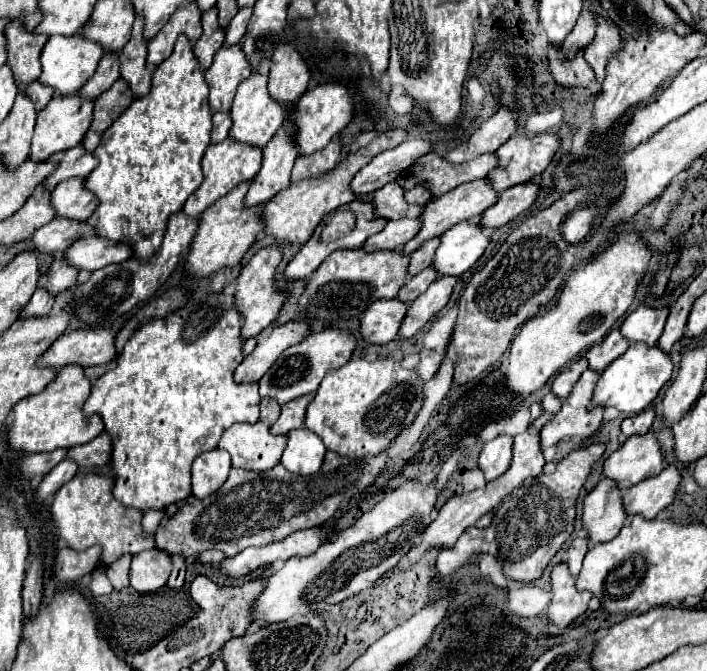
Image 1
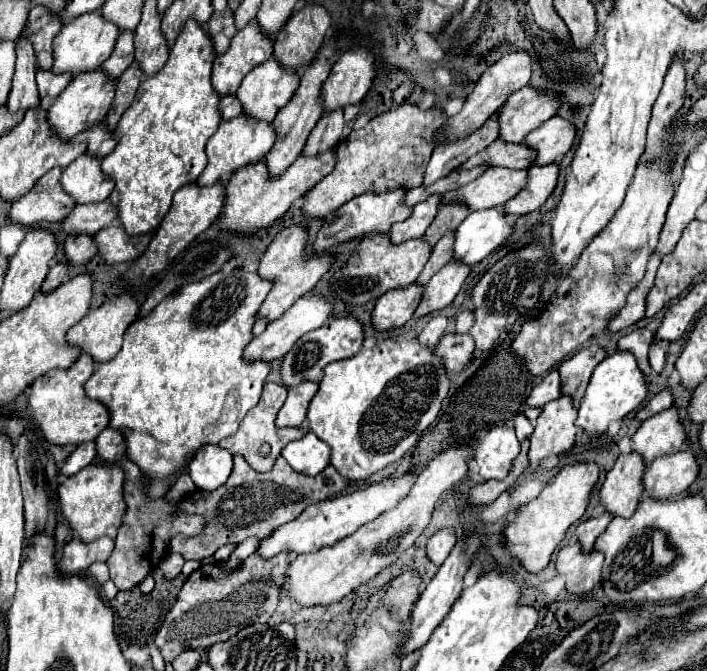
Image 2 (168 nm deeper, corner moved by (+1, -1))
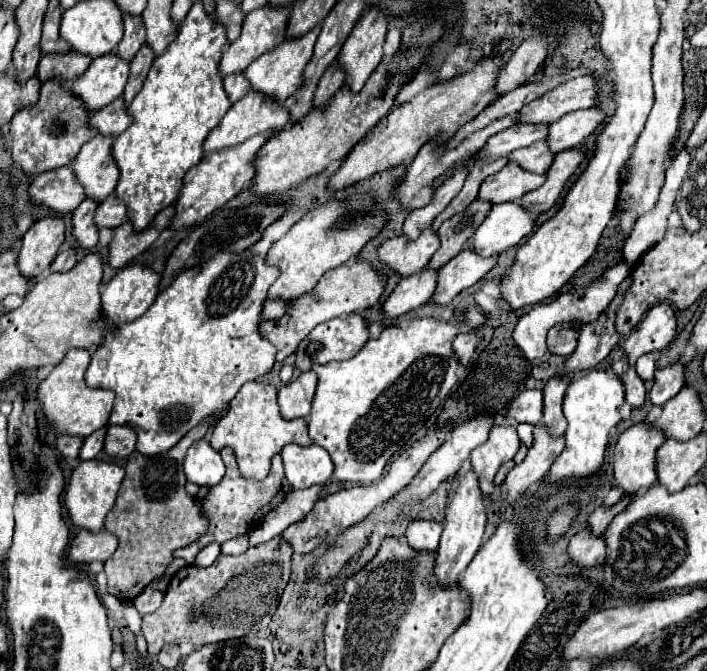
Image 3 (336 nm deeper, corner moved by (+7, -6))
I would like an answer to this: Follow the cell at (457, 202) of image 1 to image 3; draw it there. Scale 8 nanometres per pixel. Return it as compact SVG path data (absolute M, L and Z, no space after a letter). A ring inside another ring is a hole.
M507 163L501 171L489 175L489 179L481 183L477 199L485 199L491 205L507 203L521 199L525 193L541 187L543 183L545 183L545 175L527 173L515 163Z

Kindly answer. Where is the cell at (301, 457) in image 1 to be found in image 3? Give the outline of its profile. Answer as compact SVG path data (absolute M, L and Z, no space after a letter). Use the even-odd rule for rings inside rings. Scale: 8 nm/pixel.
M287 445L281 451L285 475L295 489L327 483L333 473L333 461L329 453L319 445Z

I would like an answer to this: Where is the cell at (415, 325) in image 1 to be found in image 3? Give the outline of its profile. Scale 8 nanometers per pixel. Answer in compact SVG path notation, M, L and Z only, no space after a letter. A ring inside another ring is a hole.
M463 249L437 271L437 289L429 303L449 305L463 289L475 285L493 265L495 257L483 259L473 249Z

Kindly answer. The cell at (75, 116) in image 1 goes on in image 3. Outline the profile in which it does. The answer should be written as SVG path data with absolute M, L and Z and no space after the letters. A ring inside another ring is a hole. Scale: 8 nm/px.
M115 53L91 61L91 67L71 83L71 95L83 101L87 113L95 113L113 99L123 95L123 87L129 77L129 63L121 61Z

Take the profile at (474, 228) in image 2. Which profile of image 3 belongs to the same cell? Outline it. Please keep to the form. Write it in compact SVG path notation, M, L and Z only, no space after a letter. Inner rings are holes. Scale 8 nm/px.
M517 201L501 203L491 207L489 215L477 227L467 245L481 257L493 257L517 247L519 241L531 233L533 225L533 215L527 213Z

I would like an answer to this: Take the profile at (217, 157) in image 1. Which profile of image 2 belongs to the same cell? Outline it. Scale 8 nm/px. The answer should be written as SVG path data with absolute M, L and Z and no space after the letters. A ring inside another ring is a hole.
M245 112L231 118L231 120L223 120L219 124L219 130L207 142L207 148L205 148L207 166L201 172L197 184L199 186L211 186L219 180L227 180L239 166L247 166L247 164L263 158L271 150L273 144L275 144L275 128L269 122L251 118Z

